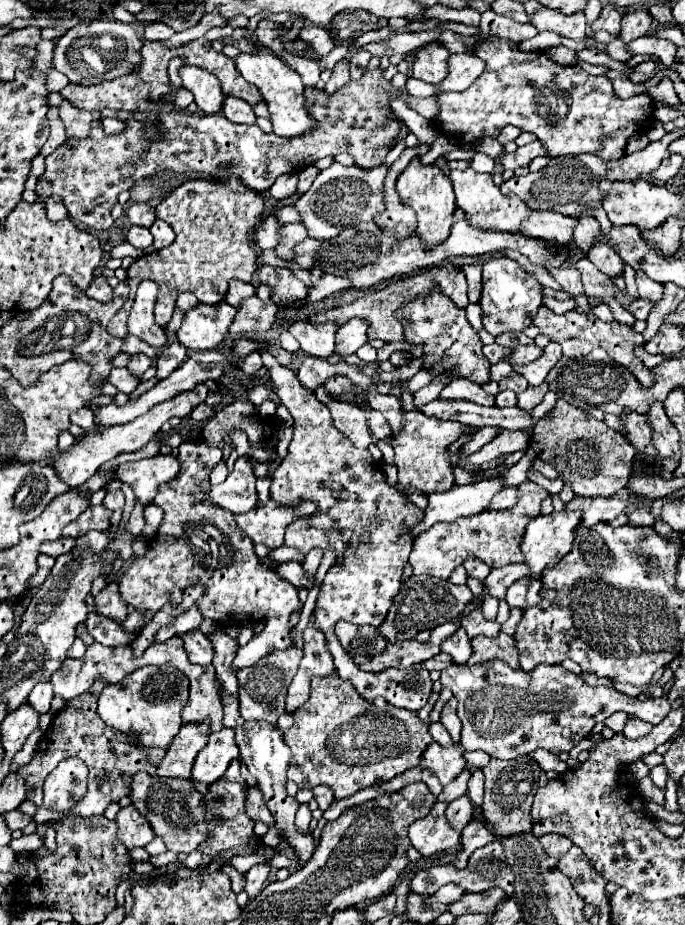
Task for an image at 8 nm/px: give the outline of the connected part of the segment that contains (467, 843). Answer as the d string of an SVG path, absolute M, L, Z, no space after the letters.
M476 816L464 830L462 830L462 840L460 840L460 850L452 860L454 868L464 868L468 866L468 858L472 856L474 850L490 844L496 836L490 834L486 822L482 816Z

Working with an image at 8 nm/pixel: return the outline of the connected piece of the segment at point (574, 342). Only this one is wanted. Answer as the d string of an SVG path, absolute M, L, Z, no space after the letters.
M540 306L536 316L534 316L534 326L538 326L542 334L550 336L550 340L558 342L561 346L562 354L568 358L574 360L576 358L584 358L593 348L599 346L610 354L612 360L616 360L616 362L624 364L628 370L632 370L632 374L640 380L640 384L644 384L644 386L652 384L652 372L634 356L634 346L644 344L642 334L636 334L630 326L626 326L622 322L616 322L616 320L602 322L592 312L582 312L580 314L580 312L574 312L574 310L558 316L558 314L550 312L546 306Z

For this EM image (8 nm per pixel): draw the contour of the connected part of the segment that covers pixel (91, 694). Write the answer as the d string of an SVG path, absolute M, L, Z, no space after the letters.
M96 680L90 686L88 692L80 694L76 700L70 700L68 708L54 716L48 732L38 742L38 750L34 752L32 762L18 770L20 776L24 776L24 780L28 784L28 800L32 800L38 806L38 812L34 816L34 820L38 824L44 824L44 822L50 822L50 820L60 820L58 812L48 810L42 804L42 784L44 784L46 776L52 772L52 768L58 766L60 758L78 756L80 760L84 760L84 764L90 770L88 772L86 796L80 800L80 804L70 808L72 816L82 816L82 818L104 814L108 804L118 802L120 798L128 796L130 782L132 782L132 776L136 772L144 770L150 776L154 776L156 774L156 764L164 758L162 748L132 748L124 740L124 736L120 736L120 732L112 732L112 728L108 728L100 720L100 716L96 714L96 708L98 708L98 696L100 696L100 692L106 684L108 682L104 682L104 680Z

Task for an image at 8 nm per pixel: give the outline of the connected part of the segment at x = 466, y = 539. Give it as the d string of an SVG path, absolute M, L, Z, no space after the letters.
M528 480L516 488L518 504L512 510L480 512L476 516L460 518L454 522L440 522L434 524L428 532L424 532L424 536L418 536L410 554L410 566L414 568L414 574L430 574L446 580L450 578L452 570L460 566L466 558L478 558L490 568L520 562L520 536L524 536L528 520L540 515L541 503L549 496L549 492Z

